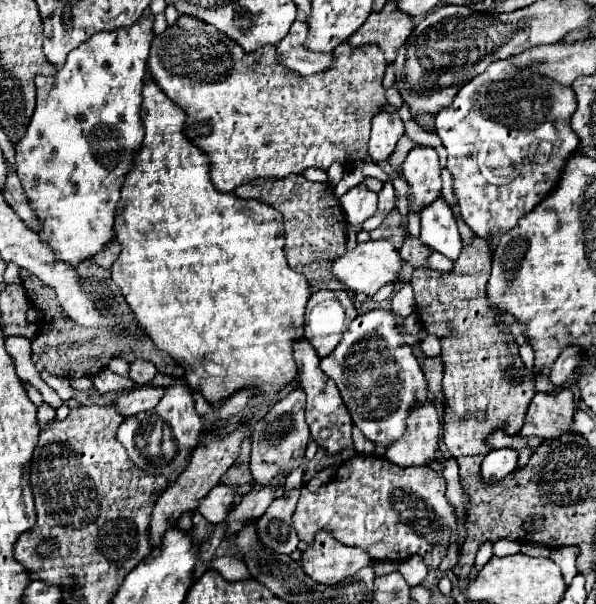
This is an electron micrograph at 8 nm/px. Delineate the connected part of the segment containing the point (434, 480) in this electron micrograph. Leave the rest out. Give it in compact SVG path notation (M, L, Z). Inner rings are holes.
M354 455L346 463L342 463L336 475L320 487L318 493L310 493L306 487L302 489L298 507L294 511L294 527L302 541L312 543L314 533L318 529L328 529L340 543L356 545L370 553L374 561L402 561L412 553L418 553L426 559L428 569L454 569L458 563L458 549L456 549L456 517L452 507L448 505L446 497L446 481L442 475L436 475L430 467L408 467L402 469L390 463L386 457L376 455Z

